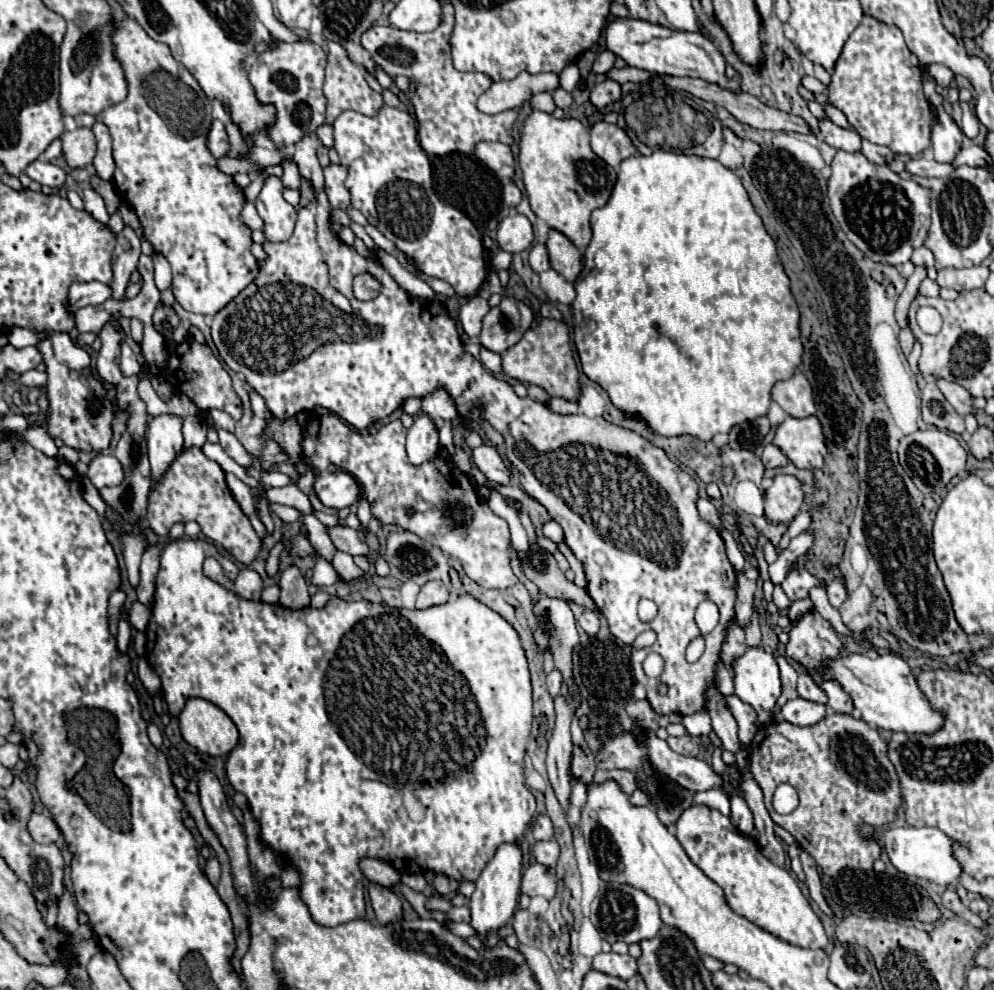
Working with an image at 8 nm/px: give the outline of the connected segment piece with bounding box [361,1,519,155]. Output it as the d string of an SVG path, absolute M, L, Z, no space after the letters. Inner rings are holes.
M441 1L441 23L435 31L429 33L413 33L401 31L395 27L369 27L363 37L361 45L373 55L375 61L381 57L381 69L389 77L405 75L415 79L417 89L411 99L419 123L419 143L431 155L447 155L453 151L471 153L475 143L479 141L501 141L511 143L509 129L519 115L519 109L509 109L497 115L481 113L475 103L481 93L485 93L491 85L491 79L481 73L461 73L453 67L449 59L449 35L453 29L453 7L447 7ZM381 39L381 45L379 41Z

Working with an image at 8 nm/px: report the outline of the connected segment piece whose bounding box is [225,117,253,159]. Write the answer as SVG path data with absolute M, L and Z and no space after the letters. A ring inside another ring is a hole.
M231 117L227 121L225 129L227 129L227 135L229 135L229 153L227 153L227 157L243 159L251 151L251 147L253 147L253 137L251 135L243 135L239 125L235 125L231 121Z

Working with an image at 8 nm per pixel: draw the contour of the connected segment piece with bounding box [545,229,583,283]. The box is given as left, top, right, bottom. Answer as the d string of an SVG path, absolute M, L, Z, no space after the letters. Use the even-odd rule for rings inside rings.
M549 229L549 237L547 237L547 251L549 251L549 261L551 267L561 273L567 281L573 283L573 279L581 273L581 263L583 263L583 255L577 247L573 247L573 243L559 231Z

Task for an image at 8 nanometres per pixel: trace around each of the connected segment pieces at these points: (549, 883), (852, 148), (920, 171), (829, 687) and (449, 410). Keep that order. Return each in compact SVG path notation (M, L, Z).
M533 863L525 869L523 879L521 879L521 893L529 897L545 897L551 899L555 895L555 881L547 867L541 867L539 863Z
M821 119L819 135L823 137L823 141L827 145L831 145L835 149L841 149L841 151L847 151L847 153L855 153L855 151L861 149L861 137L855 131L841 129L829 119Z
M925 155L909 159L905 163L905 169L911 175L919 175L919 177L945 177L953 171L953 167L949 163L937 163L935 159L925 157Z
M819 683L819 685L827 693L827 697L829 697L827 705L835 713L845 713L845 715L853 713L853 701L849 699L849 695L845 695L845 691L841 691L839 683Z
M435 391L433 395L427 395L427 397L423 399L421 411L435 423L437 429L441 429L447 419L453 421L453 419L457 417L457 411L455 411L455 407L449 403L445 391Z

